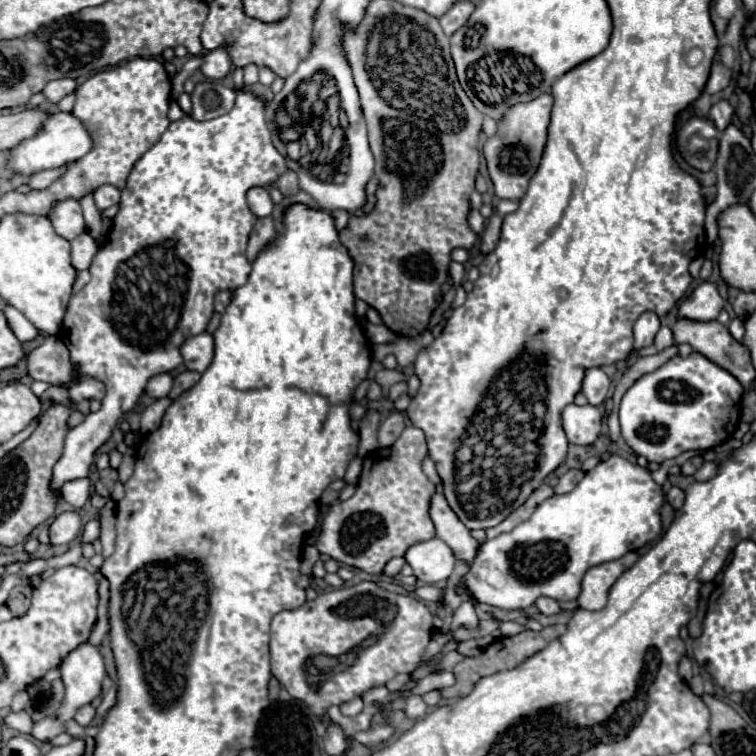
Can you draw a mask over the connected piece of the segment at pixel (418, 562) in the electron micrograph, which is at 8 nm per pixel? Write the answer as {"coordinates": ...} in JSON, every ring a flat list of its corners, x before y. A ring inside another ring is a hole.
{"coordinates":[[432,538,428,542,412,546,404,558,412,566,414,576,426,584,444,582,452,574,456,564,456,560,452,558,452,550,448,550,448,546,440,542,440,538]]}

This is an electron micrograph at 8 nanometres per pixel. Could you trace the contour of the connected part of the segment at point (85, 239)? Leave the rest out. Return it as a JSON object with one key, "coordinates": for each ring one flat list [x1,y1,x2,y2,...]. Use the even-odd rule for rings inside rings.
{"coordinates":[[84,232,84,234,76,236,70,244,72,244,72,266,76,270,86,270,98,252,96,242,92,240,92,236,88,232]]}

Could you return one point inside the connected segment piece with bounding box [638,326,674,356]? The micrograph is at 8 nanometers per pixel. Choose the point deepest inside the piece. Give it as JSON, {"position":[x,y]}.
{"position":[664,338]}

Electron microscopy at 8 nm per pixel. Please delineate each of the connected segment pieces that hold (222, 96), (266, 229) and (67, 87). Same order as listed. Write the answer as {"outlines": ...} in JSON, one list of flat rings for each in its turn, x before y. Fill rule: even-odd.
{"outlines":[[[206,80,196,84,192,92,192,112,190,116,196,120,212,120,228,110,232,110,236,100,236,90,218,84,214,80]],[[270,216,258,218,254,228,252,228,252,232,250,232,250,240,248,240,248,248,246,248,246,258,252,262,252,258,256,258,256,254,260,252,260,246,266,246,268,242,272,242,272,238,276,238,274,220]],[[62,78,62,80,54,80,54,82,48,82,48,86,44,86,42,94,46,96,48,102,52,104,58,104,66,94,72,94,76,90,76,82,70,80,70,78]]]}

